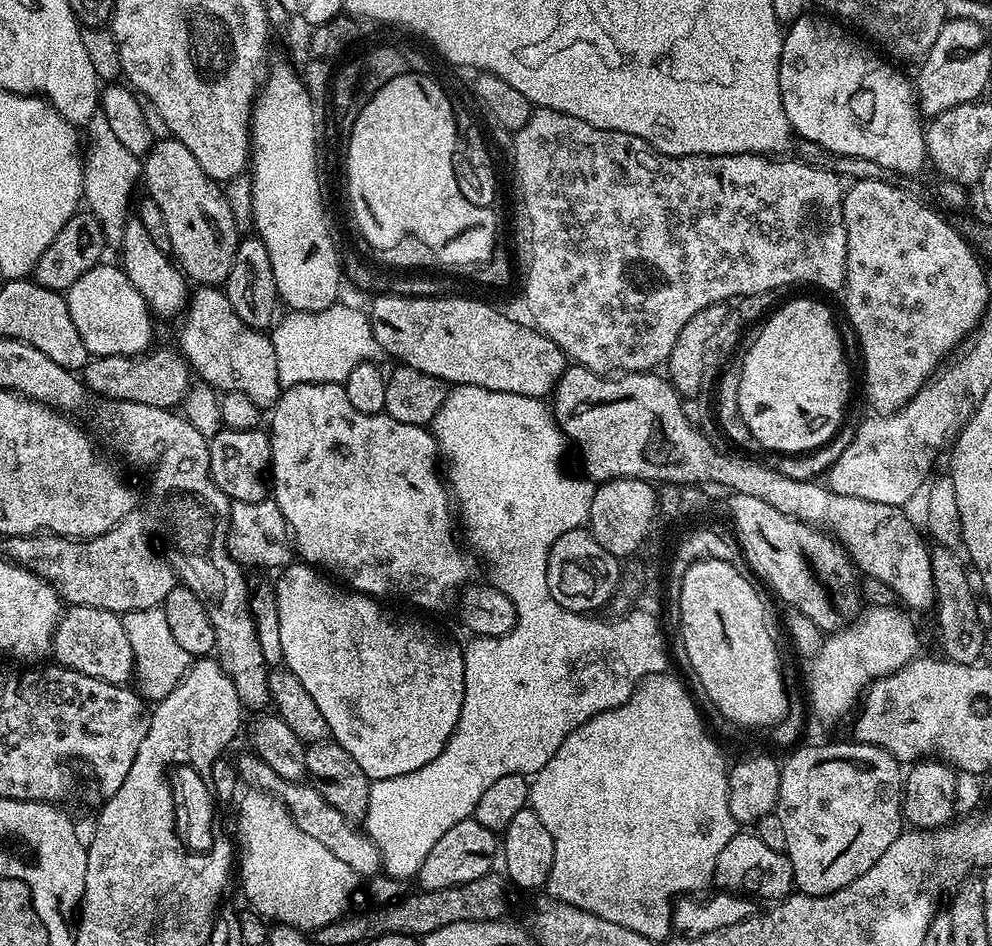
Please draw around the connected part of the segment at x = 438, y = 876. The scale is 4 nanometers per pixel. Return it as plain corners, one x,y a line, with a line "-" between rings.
474,818
458,822
458,826
450,826
450,830
446,830
446,834
438,838
434,850
430,850
426,862
422,862
418,873
418,881
420,880
421,884
419,887
428,892
474,882
475,879
482,878
497,867
501,848
501,837
486,826
482,826

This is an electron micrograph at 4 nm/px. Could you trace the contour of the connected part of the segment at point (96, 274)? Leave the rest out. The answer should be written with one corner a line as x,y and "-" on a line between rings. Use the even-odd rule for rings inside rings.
108,263
95,264
68,288
70,318
74,318
74,327
82,334
82,342
86,342
86,350
92,356
139,356
153,347
154,316
142,294
134,290
134,282
130,282
123,267
115,268

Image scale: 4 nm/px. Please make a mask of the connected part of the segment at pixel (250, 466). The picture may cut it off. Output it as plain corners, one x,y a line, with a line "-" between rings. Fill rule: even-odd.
221,427
220,433
209,439
210,476
232,502
262,502
270,496
270,465
272,441
267,431
230,430

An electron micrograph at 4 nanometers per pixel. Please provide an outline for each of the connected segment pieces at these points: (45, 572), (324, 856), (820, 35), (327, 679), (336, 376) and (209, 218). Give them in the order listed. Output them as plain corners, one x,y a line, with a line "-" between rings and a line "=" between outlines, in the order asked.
137,510
126,514
106,534
89,540
51,534
10,536
3,541
2,552
15,564
36,572
52,585
61,601
123,614
159,608
166,594
177,587
175,572
167,559
152,549
152,540
149,521
143,511
=
255,790
247,793
248,808
236,820
244,854
238,858
238,880
244,887
251,911
277,924
315,930
334,923
345,915
348,896
336,877
338,865
334,854
314,842
310,834
302,834
292,821
288,809
274,796
=
800,16
787,25
784,32
778,86
789,129
795,135
797,132
802,139
809,140
836,156
857,156
860,160
869,160
880,168
889,168
904,176
922,171
926,168
928,159
924,141
926,124
916,102
913,81
909,77
907,80
895,68
897,65
889,62
883,55
875,56
867,48
867,43
859,44
855,40
857,37
847,27
841,26
835,19
820,16
=
292,562
280,574
274,591
283,667
306,686
306,694
310,694
318,710
322,710
329,737
362,766
371,781
398,778
398,774
410,774
426,766
426,762
434,762
454,734
462,714
464,654
461,645
451,644
434,629
408,616
387,612
379,599
333,582
311,564
=
337,302
326,310
289,311
287,315
280,316
270,332
274,354
278,358
281,389
299,384
343,384
346,378
350,378
350,370
354,370
354,366
381,359
378,338
374,338
368,313
363,307
360,309
=
174,139
157,140
142,160
142,184
148,187
147,199
158,202
166,230
170,233
171,255
193,285
220,286
234,266
236,248
242,234
235,226
224,188
211,180
198,166
198,158

